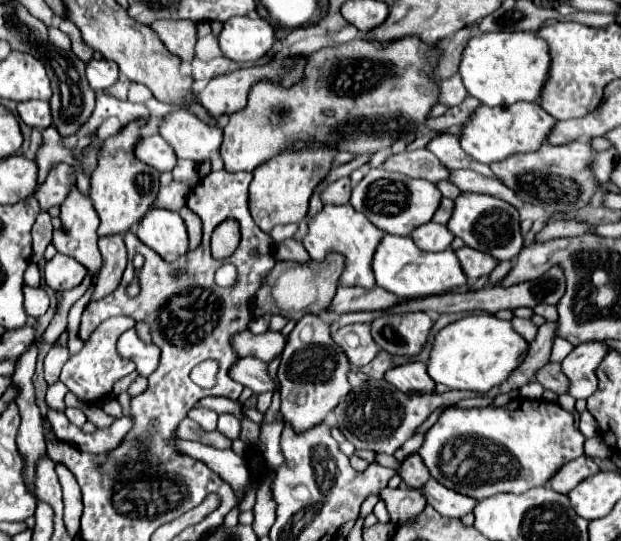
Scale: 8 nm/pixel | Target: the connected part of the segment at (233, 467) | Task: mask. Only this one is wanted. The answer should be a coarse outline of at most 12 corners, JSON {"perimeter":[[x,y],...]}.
{"perimeter":[[179,439],[185,455],[205,461],[241,503],[251,479],[247,457]]}

